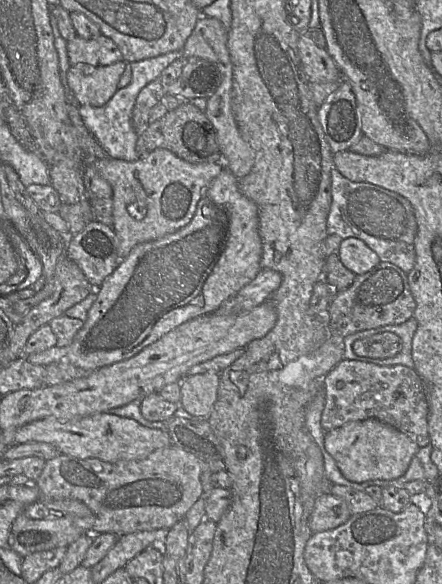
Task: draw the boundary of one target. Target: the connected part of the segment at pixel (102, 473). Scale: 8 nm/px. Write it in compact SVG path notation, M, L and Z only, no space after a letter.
M174 445L158 449L143 459L105 462L97 458L80 459L66 454L46 461L39 478L34 482L40 491L40 499L27 506L25 515L31 519L47 519L50 510L45 503L53 500L72 499L86 504L92 511L94 523L91 534L114 533L117 536L137 531L162 531L163 534L184 516L192 505L203 495L201 473L210 470L212 473L225 469L223 460L203 463L193 454Z

